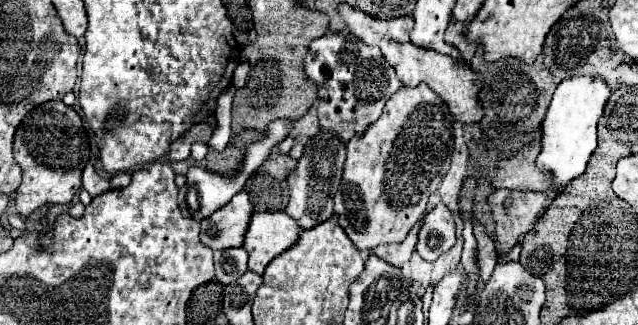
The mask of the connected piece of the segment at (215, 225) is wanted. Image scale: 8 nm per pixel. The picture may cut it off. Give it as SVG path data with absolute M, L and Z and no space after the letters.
M241 190L223 208L201 220L201 242L211 250L225 250L243 246L247 224L253 216L253 204L249 194Z

